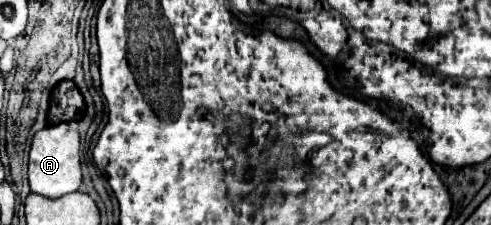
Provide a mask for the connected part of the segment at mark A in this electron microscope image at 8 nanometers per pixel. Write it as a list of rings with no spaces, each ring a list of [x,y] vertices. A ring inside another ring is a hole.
[[[67,122],[47,126],[35,132],[29,152],[29,188],[45,198],[61,198],[81,186],[81,158],[79,158],[79,134]]]

